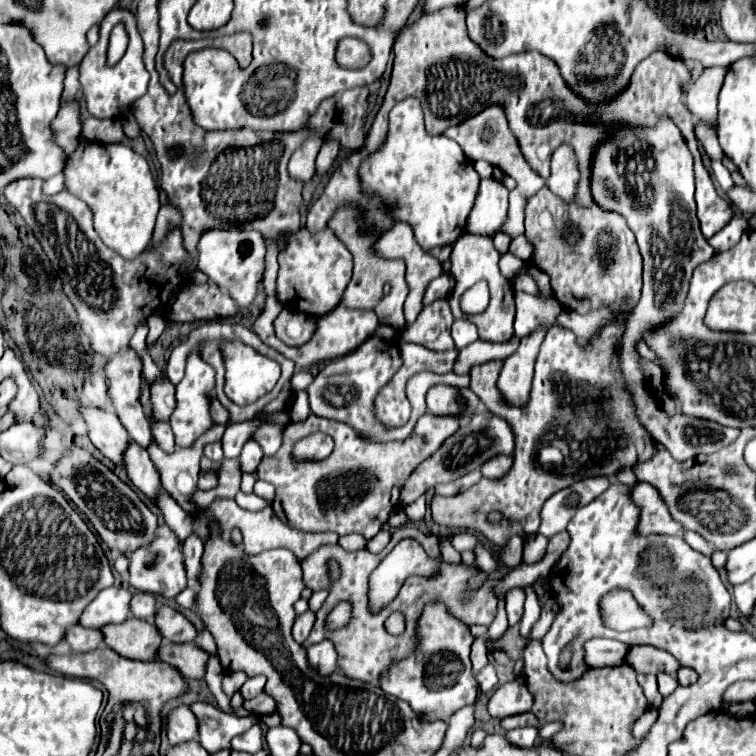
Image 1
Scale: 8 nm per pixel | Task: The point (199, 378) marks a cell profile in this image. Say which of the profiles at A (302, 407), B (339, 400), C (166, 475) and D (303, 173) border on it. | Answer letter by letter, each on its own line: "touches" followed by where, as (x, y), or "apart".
A: apart
B: apart
C: touches (196, 440)
D: apart

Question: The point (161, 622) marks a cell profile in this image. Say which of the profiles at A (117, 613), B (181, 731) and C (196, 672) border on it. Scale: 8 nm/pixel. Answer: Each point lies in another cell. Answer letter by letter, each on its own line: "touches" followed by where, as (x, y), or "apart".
A: apart
B: apart
C: touches (177, 642)

